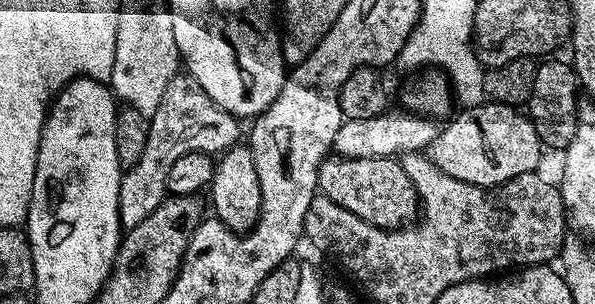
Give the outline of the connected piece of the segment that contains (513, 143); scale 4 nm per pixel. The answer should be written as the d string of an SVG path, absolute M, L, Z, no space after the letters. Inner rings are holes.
M487 101L459 112L424 148L424 154L430 158L432 165L436 165L436 169L444 169L444 173L448 173L448 177L456 177L456 181L491 189L512 181L512 177L520 177L520 173L539 170L538 162L542 159L544 148L536 129L521 110Z

